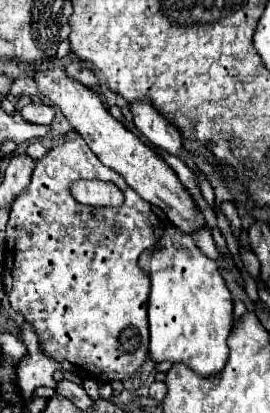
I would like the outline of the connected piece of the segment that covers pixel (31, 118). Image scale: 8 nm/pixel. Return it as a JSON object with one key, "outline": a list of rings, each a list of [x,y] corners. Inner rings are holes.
{"outline":[[[32,102],[32,104],[28,104],[26,108],[22,108],[22,116],[24,116],[28,122],[32,122],[32,124],[42,124],[42,126],[52,124],[54,114],[56,114],[54,108],[48,106],[48,104],[36,104],[36,102]]]}

